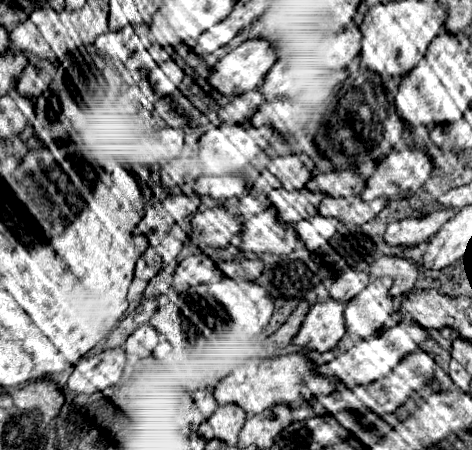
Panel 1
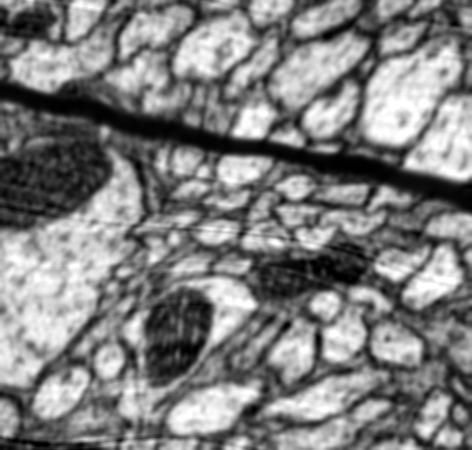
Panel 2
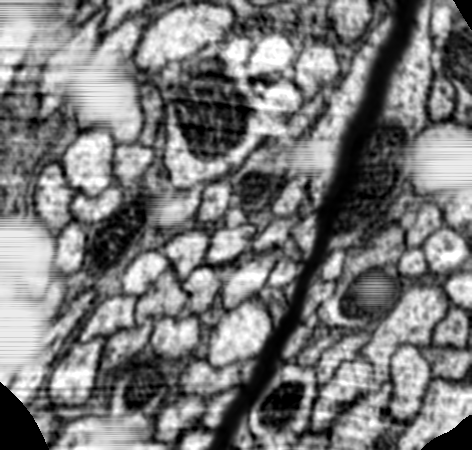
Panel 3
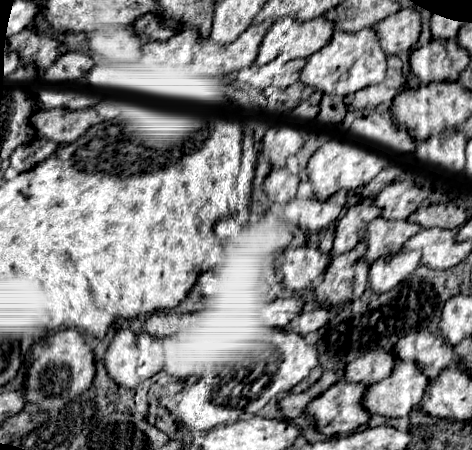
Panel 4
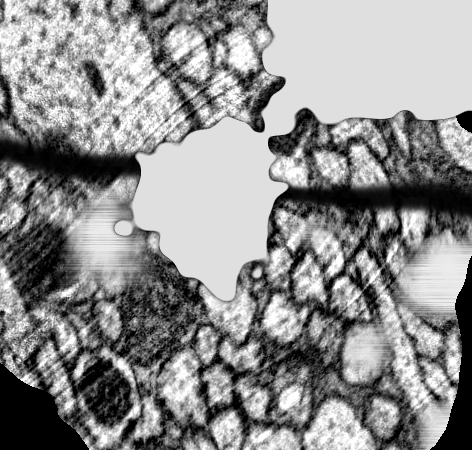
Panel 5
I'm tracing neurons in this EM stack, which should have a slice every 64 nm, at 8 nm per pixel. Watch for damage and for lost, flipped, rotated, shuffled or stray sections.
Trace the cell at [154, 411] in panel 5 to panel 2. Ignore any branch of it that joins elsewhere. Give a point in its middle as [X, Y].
[260, 65]

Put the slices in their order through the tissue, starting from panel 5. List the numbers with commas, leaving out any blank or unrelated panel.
5, 3, 4, 2, 1

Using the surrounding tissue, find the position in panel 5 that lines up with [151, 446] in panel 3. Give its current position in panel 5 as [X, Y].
[266, 420]

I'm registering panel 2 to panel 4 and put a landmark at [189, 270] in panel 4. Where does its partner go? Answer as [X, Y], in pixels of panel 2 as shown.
[111, 265]

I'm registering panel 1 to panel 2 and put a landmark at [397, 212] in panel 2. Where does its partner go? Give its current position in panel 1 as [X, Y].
[399, 194]

